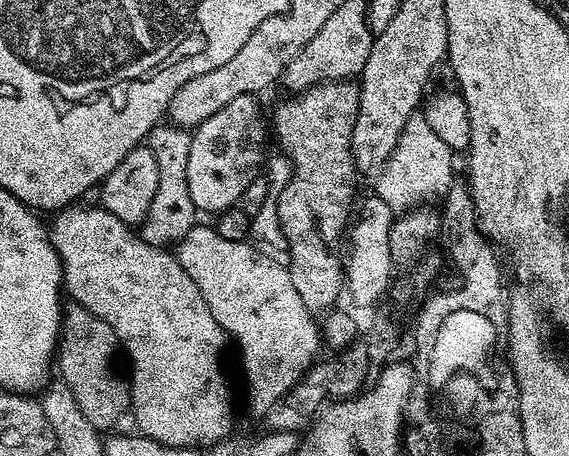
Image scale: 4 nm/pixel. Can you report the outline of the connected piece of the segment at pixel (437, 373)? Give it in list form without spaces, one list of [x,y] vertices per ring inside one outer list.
[[[456,310],[444,319],[433,349],[428,356],[428,381],[433,390],[445,390],[450,378],[458,373],[466,373],[473,382],[481,386],[494,385],[498,382],[494,375],[494,349],[496,347],[497,324],[488,320],[475,310]]]

